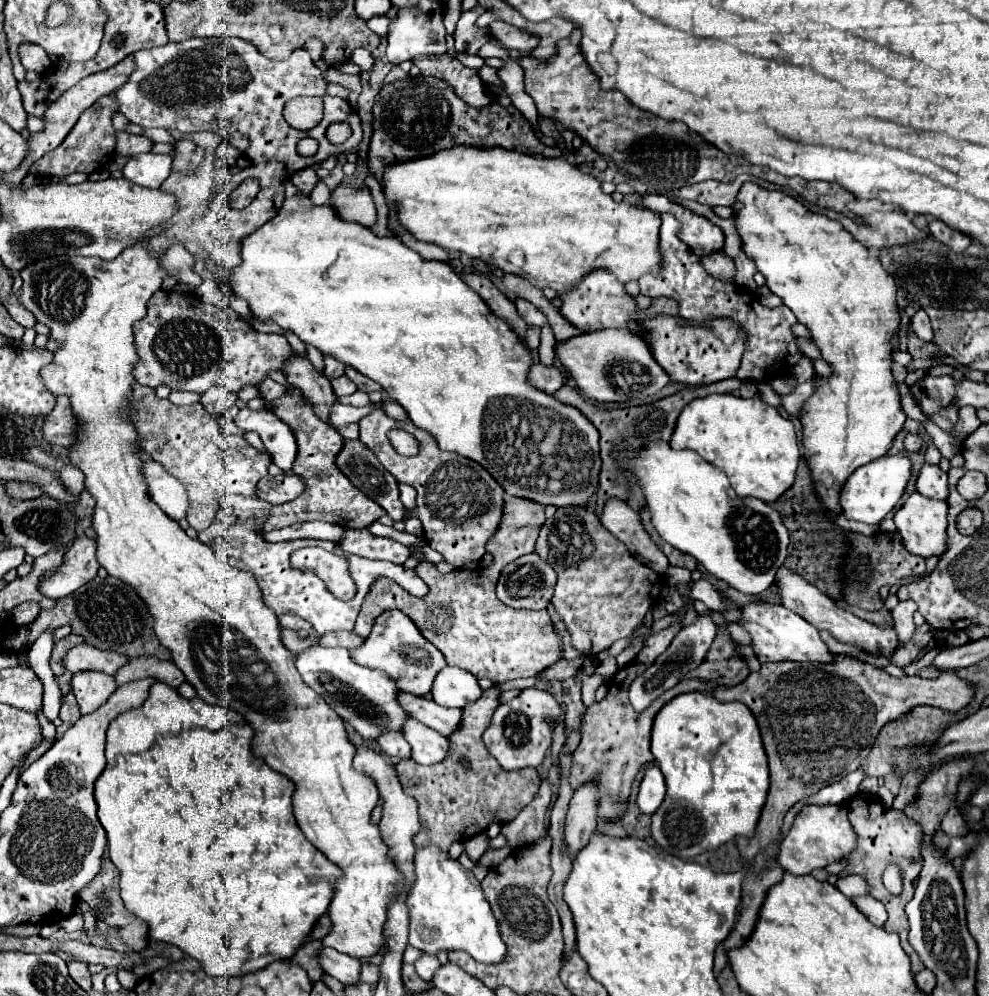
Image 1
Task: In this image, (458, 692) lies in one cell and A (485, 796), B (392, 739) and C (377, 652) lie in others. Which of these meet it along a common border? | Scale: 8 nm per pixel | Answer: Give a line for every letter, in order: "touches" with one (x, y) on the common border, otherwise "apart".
A: touches (474, 701)
B: apart
C: touches (435, 678)

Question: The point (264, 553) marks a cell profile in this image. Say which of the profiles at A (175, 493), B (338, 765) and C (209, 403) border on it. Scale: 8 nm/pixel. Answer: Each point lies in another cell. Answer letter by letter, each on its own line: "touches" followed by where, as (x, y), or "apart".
A: apart
B: touches (259, 588)
C: apart

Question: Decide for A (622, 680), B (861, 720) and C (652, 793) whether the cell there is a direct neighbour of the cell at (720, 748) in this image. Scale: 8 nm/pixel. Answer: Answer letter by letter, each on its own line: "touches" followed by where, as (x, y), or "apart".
A: touches (651, 751)
B: touches (765, 755)
C: touches (665, 785)

